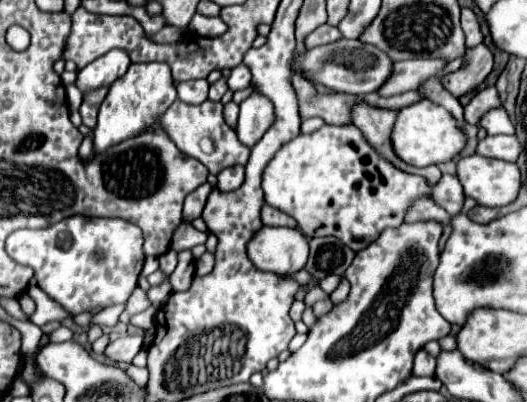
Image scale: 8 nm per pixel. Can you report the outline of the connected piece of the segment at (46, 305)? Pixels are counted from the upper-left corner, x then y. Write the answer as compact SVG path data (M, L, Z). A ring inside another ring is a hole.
M31 286L31 298L37 304L37 310L31 314L31 322L37 326L43 326L51 320L63 320L65 316L69 316L67 312L63 312L63 308L59 308L59 304L53 304L49 296L45 296L45 292L39 286Z

